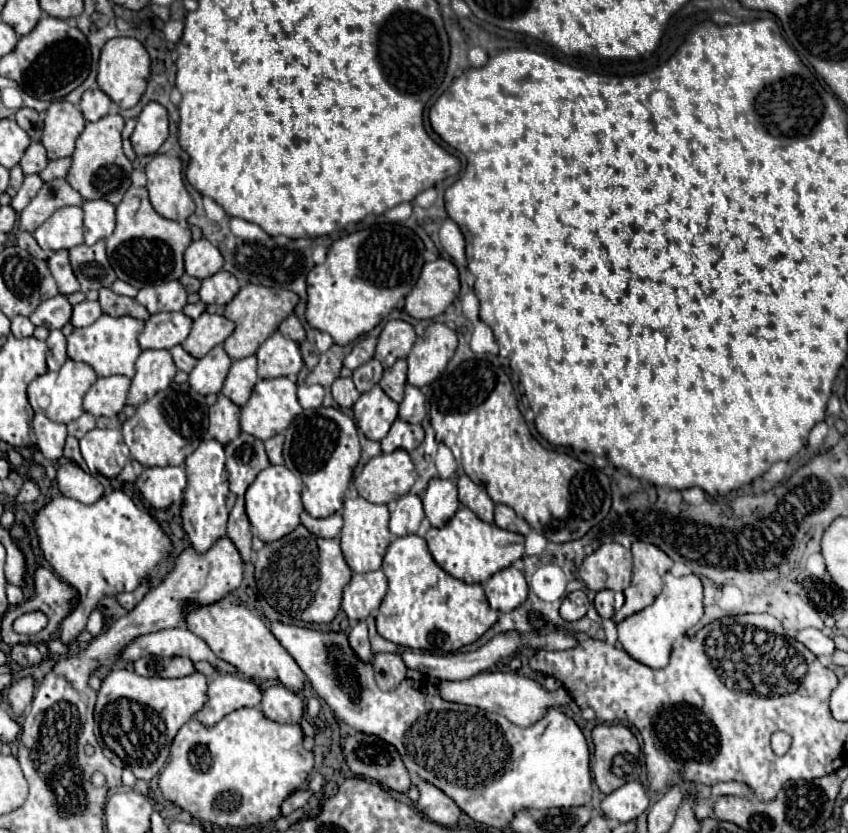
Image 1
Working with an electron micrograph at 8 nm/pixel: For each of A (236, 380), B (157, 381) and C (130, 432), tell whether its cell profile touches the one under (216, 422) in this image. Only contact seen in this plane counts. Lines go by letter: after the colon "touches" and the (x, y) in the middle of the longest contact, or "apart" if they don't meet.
A: touches (230, 399)
B: apart
C: touches (208, 422)

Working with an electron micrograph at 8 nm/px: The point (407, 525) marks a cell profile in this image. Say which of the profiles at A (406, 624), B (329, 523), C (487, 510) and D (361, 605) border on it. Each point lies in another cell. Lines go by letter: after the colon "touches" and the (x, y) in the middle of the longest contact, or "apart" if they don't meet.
A: touches (404, 535)
B: apart
C: apart
D: apart

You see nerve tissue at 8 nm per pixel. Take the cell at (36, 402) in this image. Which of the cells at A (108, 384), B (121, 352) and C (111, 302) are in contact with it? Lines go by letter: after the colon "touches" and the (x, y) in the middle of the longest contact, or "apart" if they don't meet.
A: touches (86, 392)
B: touches (86, 364)
C: apart

